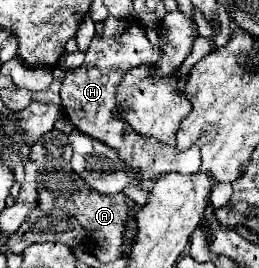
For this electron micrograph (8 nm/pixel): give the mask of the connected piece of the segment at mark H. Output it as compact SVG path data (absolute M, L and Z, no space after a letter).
M106 18L102 22L104 32L92 38L92 44L86 50L86 60L78 68L68 68L64 74L64 82L60 88L60 98L66 110L66 116L74 122L74 126L92 136L100 142L118 150L118 154L132 166L132 170L140 172L144 178L152 178L156 174L178 172L178 174L194 174L200 172L200 150L192 146L190 150L182 152L172 146L160 144L160 140L152 136L142 136L124 124L116 112L116 92L120 80L126 72L134 66L154 64L160 60L162 52L154 46L148 36L144 34L144 26L136 20L122 20L122 18Z

